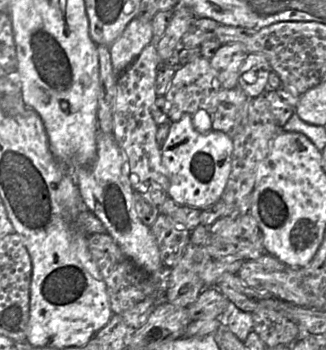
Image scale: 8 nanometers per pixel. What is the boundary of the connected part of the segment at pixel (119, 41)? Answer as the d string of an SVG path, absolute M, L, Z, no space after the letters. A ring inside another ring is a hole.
M134 17L110 46L115 75L119 76L154 41L152 22Z

